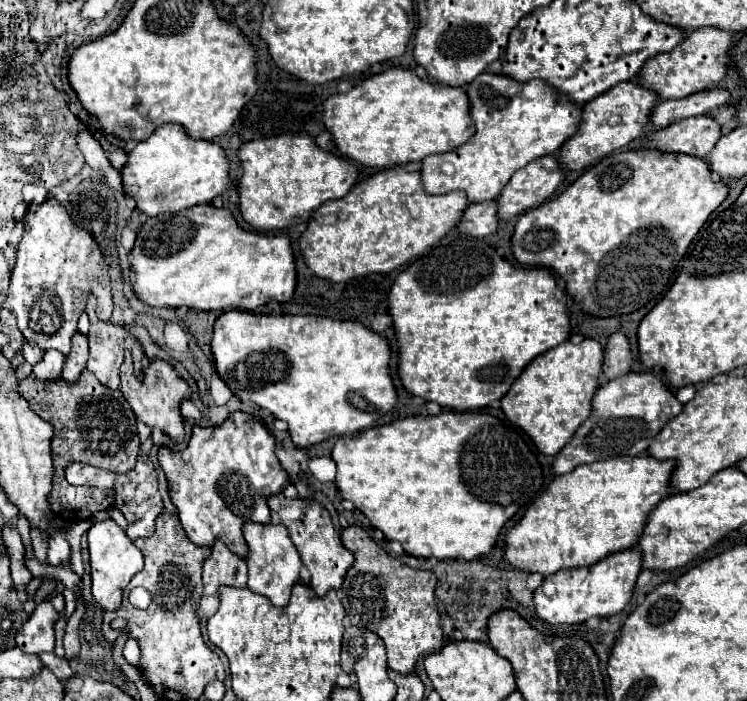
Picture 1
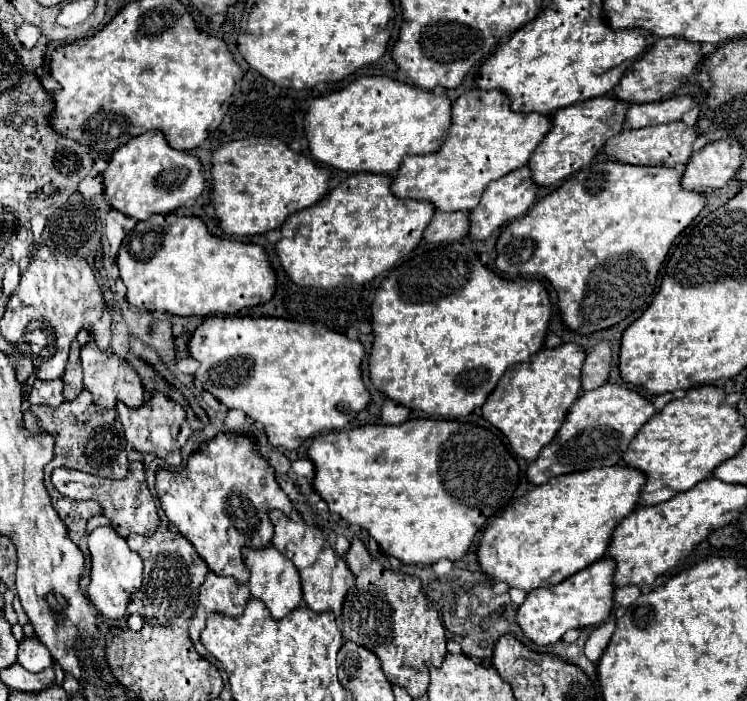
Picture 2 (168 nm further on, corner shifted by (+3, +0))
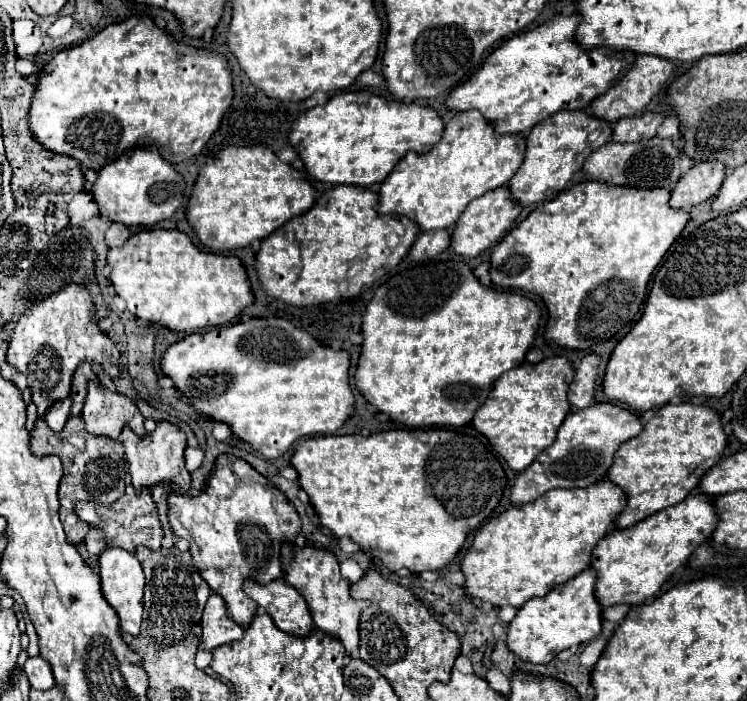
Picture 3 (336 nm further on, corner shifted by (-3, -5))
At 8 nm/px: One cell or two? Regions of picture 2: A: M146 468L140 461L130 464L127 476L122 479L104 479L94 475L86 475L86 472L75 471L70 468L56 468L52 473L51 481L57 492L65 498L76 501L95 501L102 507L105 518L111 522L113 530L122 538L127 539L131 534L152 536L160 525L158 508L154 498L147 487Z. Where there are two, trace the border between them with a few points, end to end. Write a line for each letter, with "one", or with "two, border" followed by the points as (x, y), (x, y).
A: one

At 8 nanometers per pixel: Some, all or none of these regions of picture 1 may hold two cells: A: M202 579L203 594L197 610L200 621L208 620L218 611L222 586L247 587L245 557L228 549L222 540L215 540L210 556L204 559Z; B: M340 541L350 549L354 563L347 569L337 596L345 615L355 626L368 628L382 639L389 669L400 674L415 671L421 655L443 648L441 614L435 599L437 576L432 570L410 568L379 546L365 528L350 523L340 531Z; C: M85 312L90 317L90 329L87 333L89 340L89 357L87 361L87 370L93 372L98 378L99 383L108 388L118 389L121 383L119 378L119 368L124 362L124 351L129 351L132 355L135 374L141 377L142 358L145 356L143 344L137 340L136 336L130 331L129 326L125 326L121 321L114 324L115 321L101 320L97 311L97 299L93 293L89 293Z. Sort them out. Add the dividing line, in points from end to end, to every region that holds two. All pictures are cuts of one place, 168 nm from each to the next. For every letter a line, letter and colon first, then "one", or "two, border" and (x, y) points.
A: one
B: one
C: one

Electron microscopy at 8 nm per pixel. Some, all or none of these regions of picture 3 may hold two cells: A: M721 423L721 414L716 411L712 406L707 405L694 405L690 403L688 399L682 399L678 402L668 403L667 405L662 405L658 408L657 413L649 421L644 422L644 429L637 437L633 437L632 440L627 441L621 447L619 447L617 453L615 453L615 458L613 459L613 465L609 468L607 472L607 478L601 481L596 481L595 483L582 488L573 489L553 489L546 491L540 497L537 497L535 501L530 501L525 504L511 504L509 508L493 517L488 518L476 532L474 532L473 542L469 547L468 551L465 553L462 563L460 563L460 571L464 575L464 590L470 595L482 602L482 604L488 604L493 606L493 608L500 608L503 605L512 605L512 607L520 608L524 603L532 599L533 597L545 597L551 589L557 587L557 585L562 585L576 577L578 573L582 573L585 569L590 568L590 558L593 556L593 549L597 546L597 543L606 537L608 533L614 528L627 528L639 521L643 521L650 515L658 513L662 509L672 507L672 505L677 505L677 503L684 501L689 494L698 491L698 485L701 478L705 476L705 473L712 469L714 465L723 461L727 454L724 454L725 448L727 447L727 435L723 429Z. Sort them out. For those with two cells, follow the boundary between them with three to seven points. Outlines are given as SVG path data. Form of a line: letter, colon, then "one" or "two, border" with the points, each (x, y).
A: two, border (607, 478), (625, 493), (625, 505), (616, 517), (616, 527)

